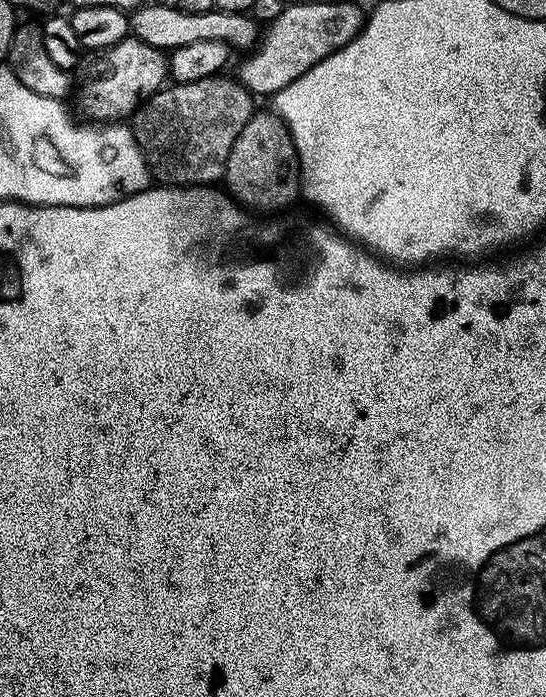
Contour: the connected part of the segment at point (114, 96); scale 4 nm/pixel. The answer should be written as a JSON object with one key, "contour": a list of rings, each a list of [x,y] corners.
{"contour":[[[135,38],[115,44],[103,56],[109,72],[98,73],[89,84],[81,86],[76,96],[76,104],[88,122],[120,122],[131,117],[149,96],[165,87],[170,76],[165,53]]]}

